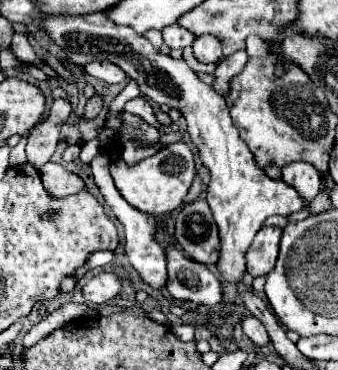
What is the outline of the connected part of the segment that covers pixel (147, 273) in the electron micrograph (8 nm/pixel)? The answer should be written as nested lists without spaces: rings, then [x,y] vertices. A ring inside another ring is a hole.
[[[98,153],[98,155],[94,157],[94,161],[90,163],[90,167],[92,167],[92,177],[94,177],[96,185],[100,187],[106,203],[112,207],[114,215],[118,217],[118,221],[124,225],[124,235],[126,235],[126,245],[124,245],[124,247],[126,247],[126,253],[128,253],[128,259],[130,259],[132,267],[140,273],[140,277],[142,277],[146,283],[150,283],[150,285],[156,287],[156,289],[162,289],[164,283],[166,283],[166,257],[164,257],[164,247],[154,241],[154,231],[156,231],[154,219],[148,217],[146,213],[140,213],[138,209],[134,209],[132,205],[128,205],[128,201],[124,201],[124,197],[120,195],[120,191],[114,187],[112,175],[110,175],[110,171],[108,171],[108,167],[110,167],[108,155]]]

